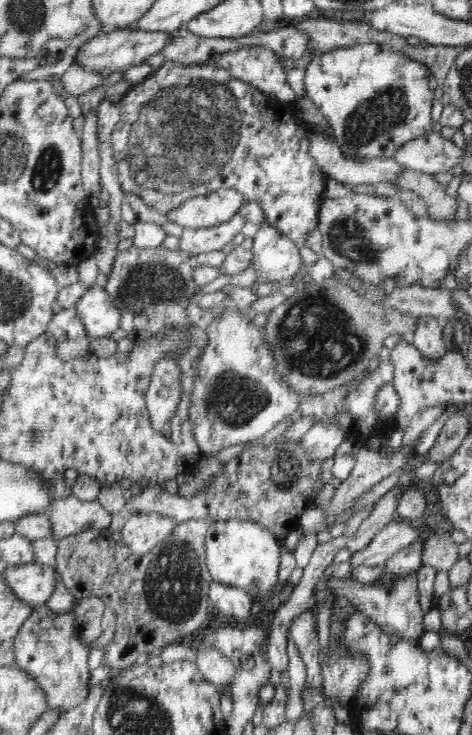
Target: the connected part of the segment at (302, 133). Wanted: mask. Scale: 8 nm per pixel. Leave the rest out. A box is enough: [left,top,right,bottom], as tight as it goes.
[111,60,328,245]

